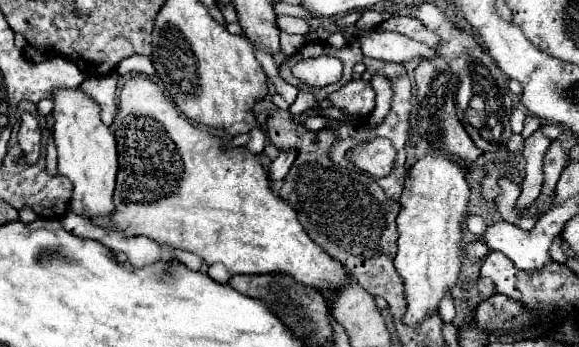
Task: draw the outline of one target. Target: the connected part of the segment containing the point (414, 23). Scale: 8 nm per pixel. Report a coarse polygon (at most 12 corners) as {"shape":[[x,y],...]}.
{"shape":[[411,17],[383,21],[379,31],[411,37],[425,45],[437,45],[437,35]]}

